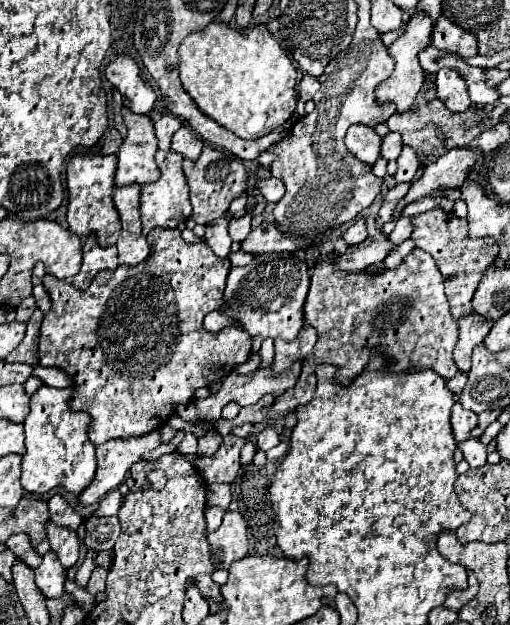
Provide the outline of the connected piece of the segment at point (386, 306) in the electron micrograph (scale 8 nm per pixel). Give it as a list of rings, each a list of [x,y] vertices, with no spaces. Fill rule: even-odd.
[[[414,249],[396,269],[384,269],[376,275],[368,273],[368,271],[342,273],[332,267],[332,259],[318,263],[310,277],[310,291],[308,291],[306,303],[302,307],[302,313],[304,313],[304,325],[314,327],[318,331],[318,343],[316,343],[314,351],[304,359],[300,379],[294,385],[294,389],[290,389],[288,393],[284,393],[282,397],[276,399],[266,421],[252,425],[250,435],[254,435],[254,429],[258,429],[260,425],[262,427],[272,425],[272,421],[276,421],[278,417],[292,413],[294,407],[308,403],[308,399],[316,391],[316,375],[314,375],[316,365],[332,363],[332,365],[340,367],[338,379],[342,385],[346,385],[346,383],[350,383],[350,379],[354,379],[356,375],[360,375],[364,371],[368,357],[370,357],[370,347],[376,347],[376,345],[388,345],[388,353],[394,361],[394,371],[402,371],[408,367],[434,369],[444,379],[452,379],[458,371],[456,363],[452,361],[452,351],[458,341],[458,323],[452,319],[450,309],[448,309],[448,301],[444,295],[444,279],[440,275],[432,255],[422,249]]]

